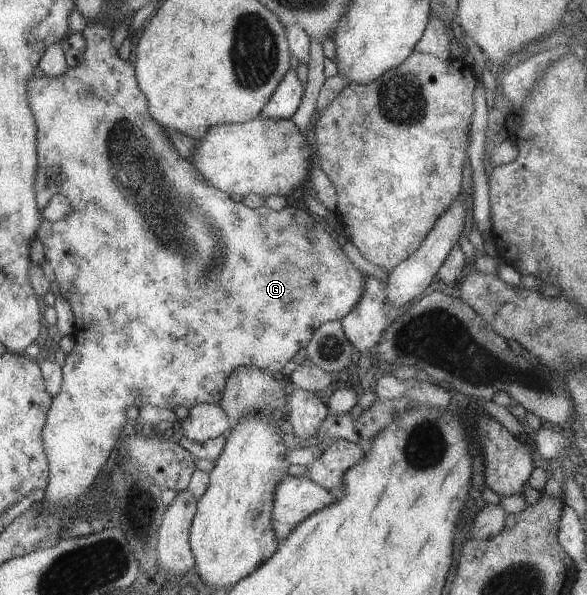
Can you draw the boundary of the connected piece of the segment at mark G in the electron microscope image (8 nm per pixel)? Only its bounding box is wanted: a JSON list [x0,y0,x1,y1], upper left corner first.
[25,22,365,511]

